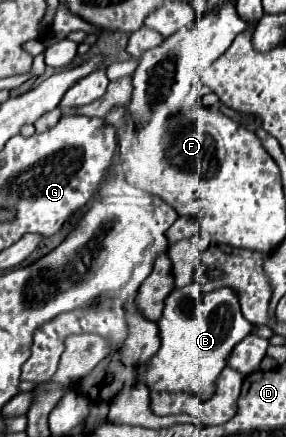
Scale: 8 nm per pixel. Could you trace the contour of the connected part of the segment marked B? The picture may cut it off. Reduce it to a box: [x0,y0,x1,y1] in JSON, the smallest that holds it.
[142,287,252,399]

